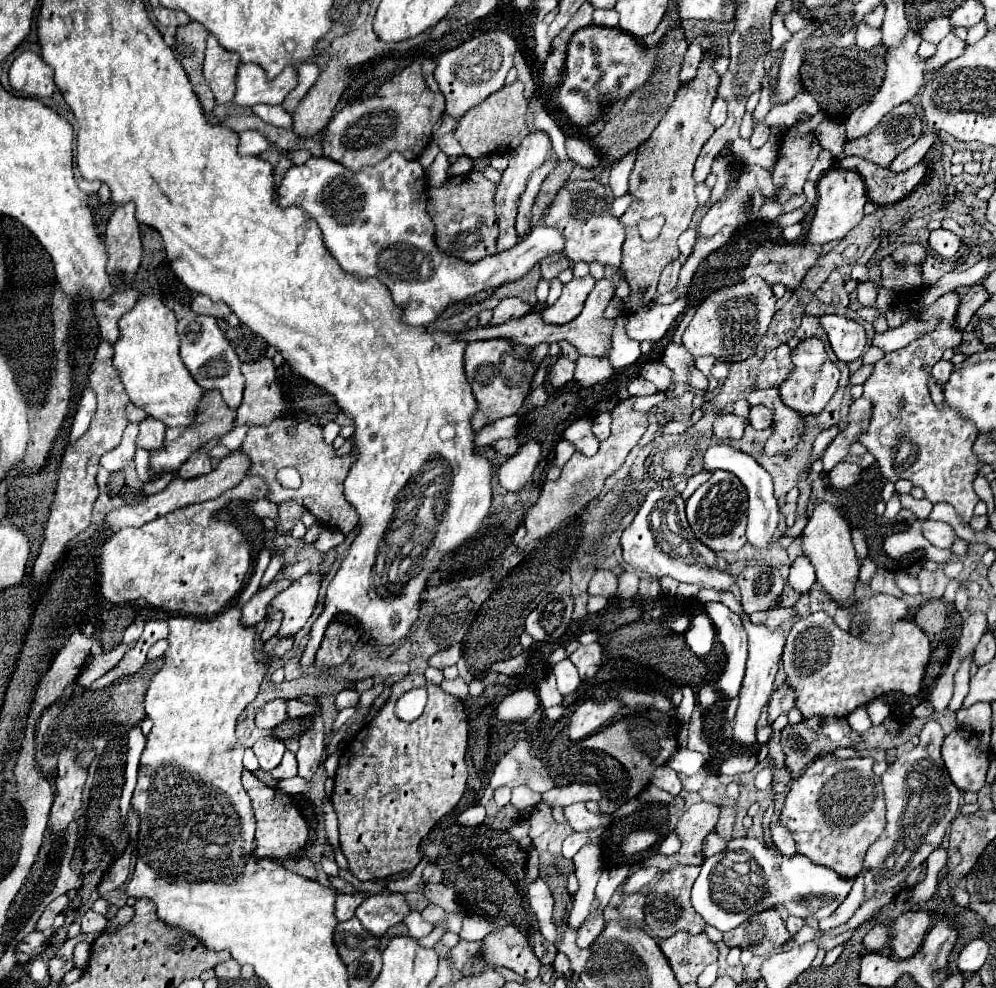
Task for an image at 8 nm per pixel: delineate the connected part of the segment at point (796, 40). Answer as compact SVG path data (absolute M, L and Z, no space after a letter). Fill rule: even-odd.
M813 23L809 29L803 29L799 33L793 35L791 41L787 41L787 49L781 61L781 81L775 87L775 93L771 97L771 107L775 105L783 105L787 101L791 101L795 97L795 93L799 91L799 67L801 67L801 53L803 53L803 45L801 41L807 39L813 31L817 29L817 23Z

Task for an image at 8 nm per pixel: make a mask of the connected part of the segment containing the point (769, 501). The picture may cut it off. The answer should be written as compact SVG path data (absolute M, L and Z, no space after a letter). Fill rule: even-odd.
M711 445L705 455L703 455L703 465L705 469L709 471L715 471L715 469L723 469L723 471L731 471L733 475L737 475L741 479L741 483L745 485L747 493L749 493L749 507L747 507L747 539L749 543L753 543L755 547L767 547L767 543L771 541L775 529L777 529L777 523L779 523L779 507L777 507L777 499L773 497L773 481L771 481L771 475L747 453L735 449L733 445Z

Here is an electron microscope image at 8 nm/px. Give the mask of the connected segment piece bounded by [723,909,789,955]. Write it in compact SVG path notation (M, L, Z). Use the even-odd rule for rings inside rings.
M775 909L759 913L759 915L753 915L749 921L741 923L737 929L727 931L723 935L723 941L729 947L753 949L755 943L760 943L756 947L765 955L773 953L787 939L789 939L787 927L785 927L781 915Z

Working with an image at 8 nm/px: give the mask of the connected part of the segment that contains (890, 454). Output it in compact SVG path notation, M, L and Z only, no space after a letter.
M915 287L915 289L909 289L909 291L901 291L893 303L893 309L897 311L903 311L907 315L913 315L921 321L929 321L929 317L937 317L937 327L911 341L909 345L905 345L903 349L897 349L893 353L887 353L873 369L873 373L869 375L869 379L863 383L863 397L867 397L871 403L873 403L873 415L871 415L871 421L869 421L869 427L867 431L859 433L859 443L867 447L867 451L877 459L877 465L879 465L879 471L885 479L891 479L891 481L897 481L899 477L905 477L909 479L915 487L921 487L925 491L925 497L931 501L931 503L939 503L939 501L945 501L945 503L951 503L957 511L957 515L963 519L963 523L971 521L973 517L973 507L977 505L979 497L977 493L973 491L973 479L977 475L977 457L973 455L971 447L973 447L973 441L977 439L977 429L971 421L961 421L961 417L957 415L948 405L944 402L944 406L938 408L933 405L931 397L929 397L929 387L927 387L927 377L935 363L941 359L941 355L947 351L947 349L957 349L961 345L961 339L963 339L963 331L957 327L955 319L957 319L957 309L959 309L959 303L961 303L961 295L957 291L951 291L951 293L945 293L941 295L929 309L919 309L919 295L921 295L923 289Z

